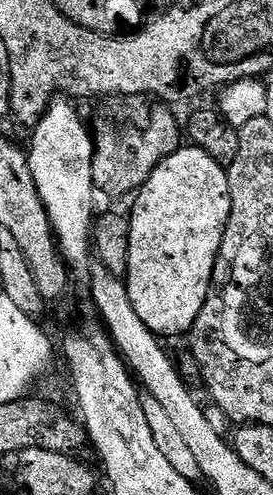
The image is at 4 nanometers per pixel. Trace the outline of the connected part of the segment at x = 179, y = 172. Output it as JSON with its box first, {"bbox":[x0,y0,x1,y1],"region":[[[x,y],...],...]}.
{"bbox":[123,145,231,337],"region":[[[182,145],[175,153],[171,153],[171,157],[167,157],[155,168],[149,180],[143,184],[140,191],[136,192],[133,201],[133,211],[128,212],[131,241],[129,242],[129,256],[127,257],[127,273],[123,276],[127,285],[127,293],[131,297],[131,305],[135,305],[135,314],[141,318],[143,325],[147,325],[147,329],[151,329],[153,335],[158,337],[166,337],[165,335],[188,336],[190,329],[195,325],[195,317],[199,317],[199,309],[203,309],[203,305],[207,301],[207,293],[213,284],[215,261],[221,252],[223,233],[227,229],[227,221],[231,217],[231,189],[229,188],[228,170],[222,167],[219,161],[215,161],[215,157],[203,153],[203,149],[192,145]]]}

